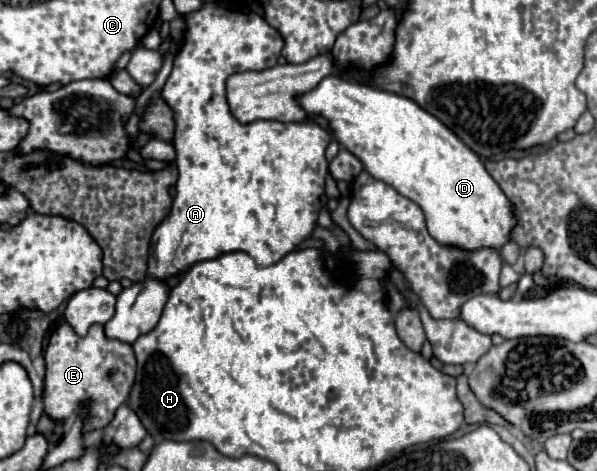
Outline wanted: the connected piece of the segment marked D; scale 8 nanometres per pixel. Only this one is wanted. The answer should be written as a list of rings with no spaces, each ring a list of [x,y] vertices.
[[[331,74],[311,92],[299,96],[299,102],[307,114],[321,114],[329,120],[335,140],[355,154],[373,178],[391,184],[399,194],[423,208],[427,230],[435,236],[435,240],[439,240],[439,244],[455,244],[457,248],[471,248],[471,252],[475,252],[475,248],[501,250],[511,240],[511,228],[515,228],[515,208],[511,208],[511,202],[503,196],[503,190],[495,184],[483,160],[443,122],[419,108],[413,100]]]

